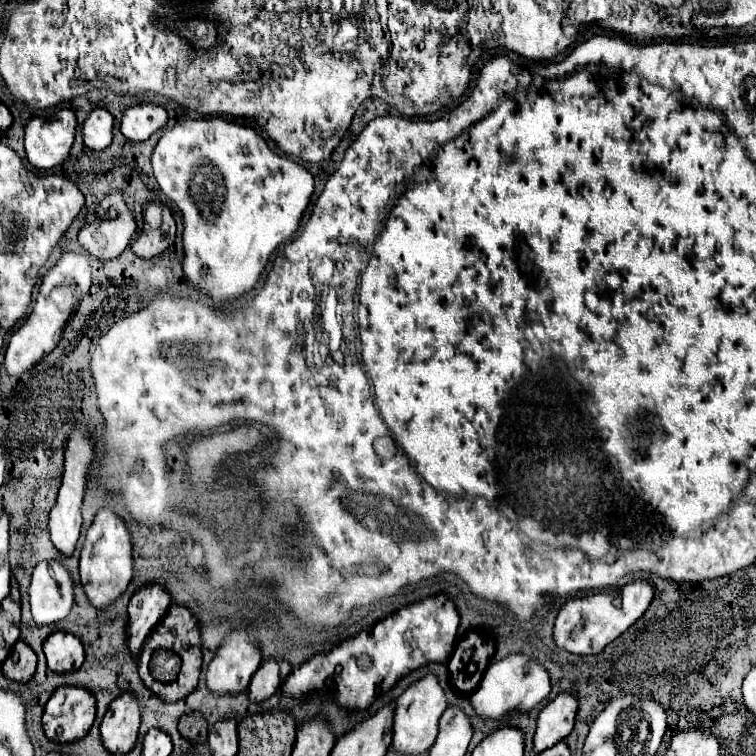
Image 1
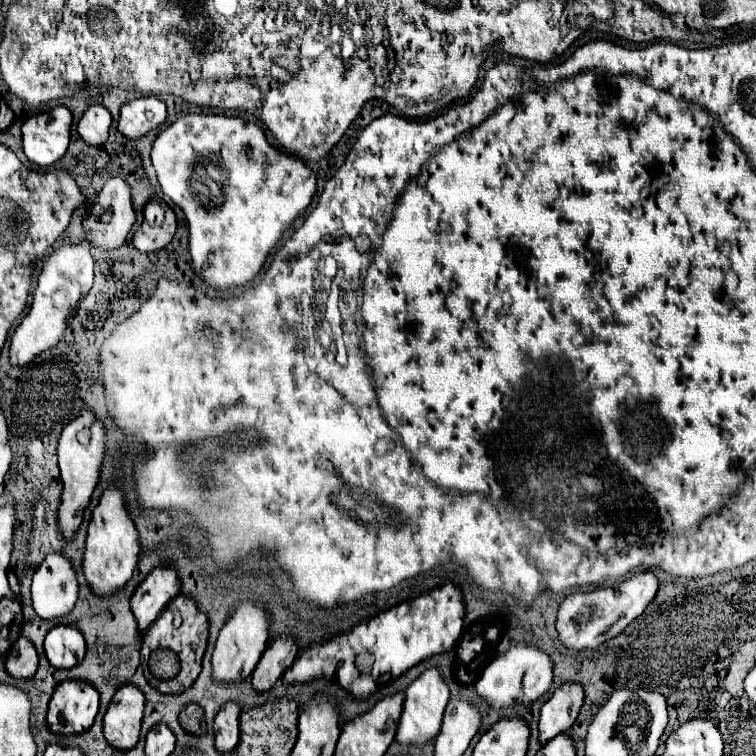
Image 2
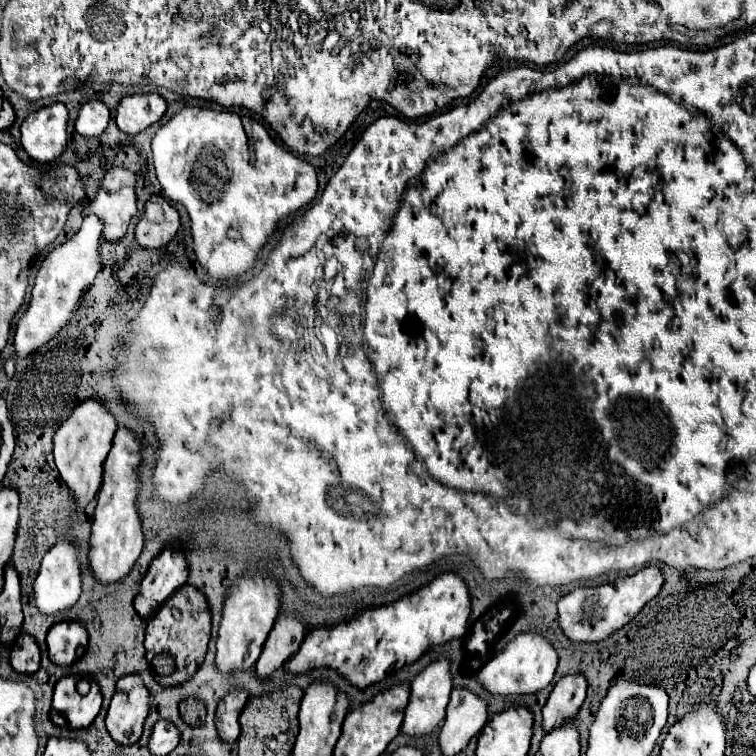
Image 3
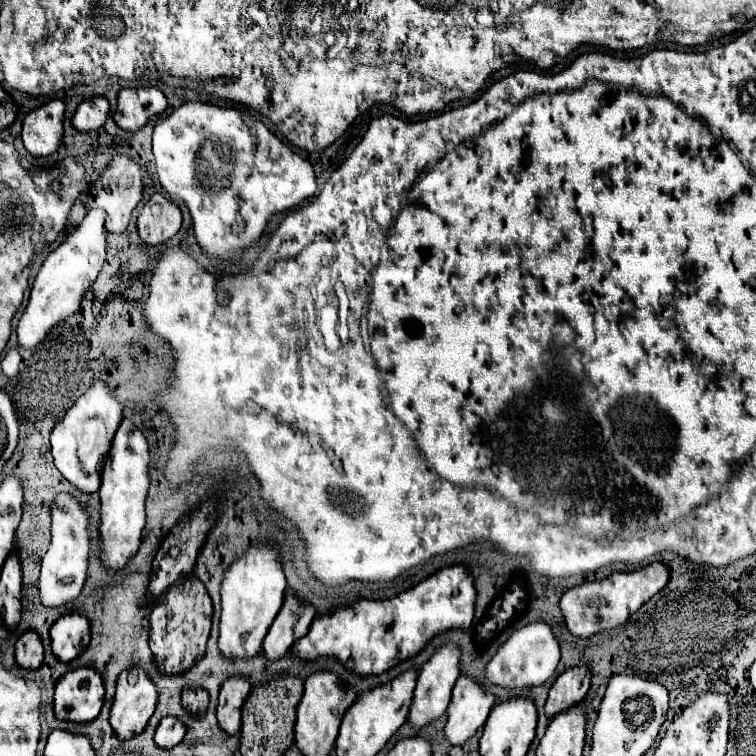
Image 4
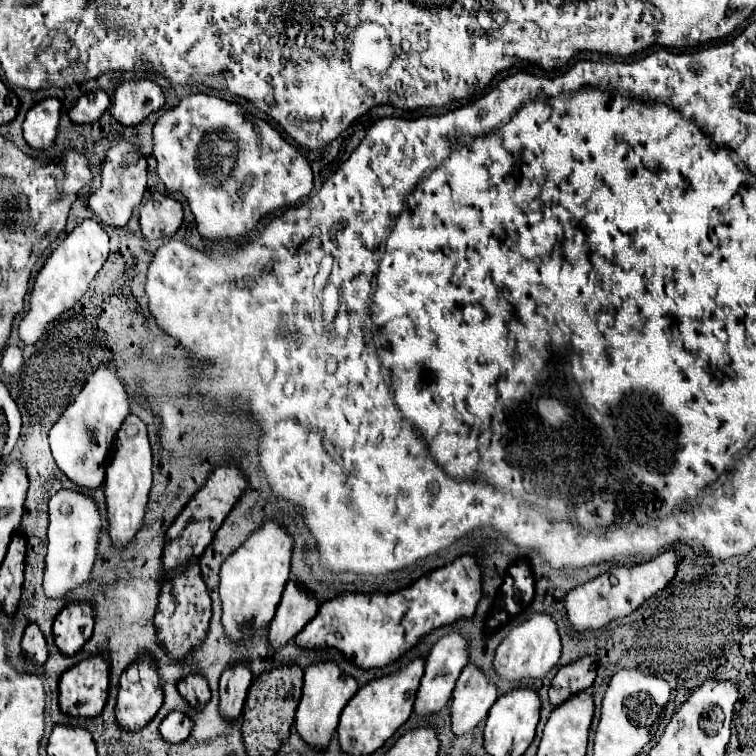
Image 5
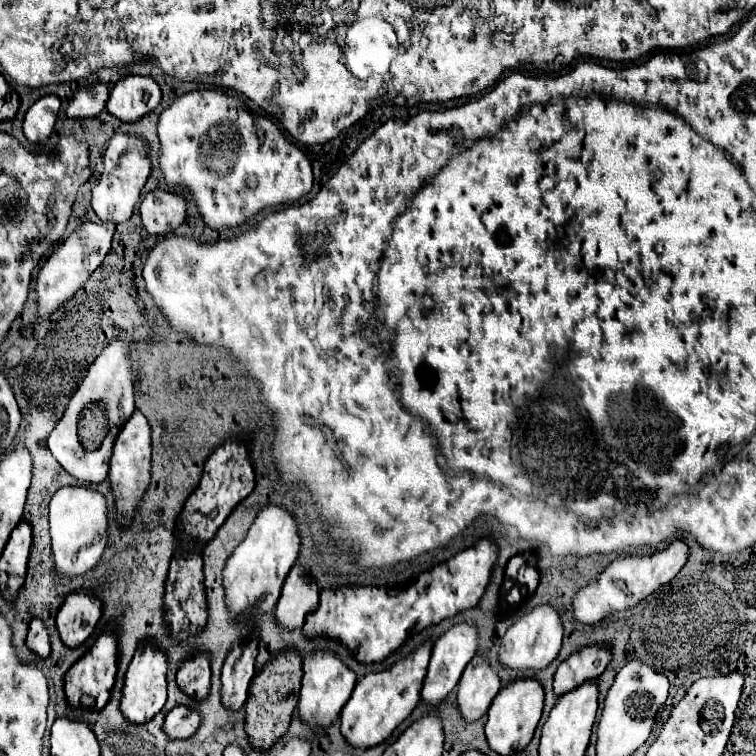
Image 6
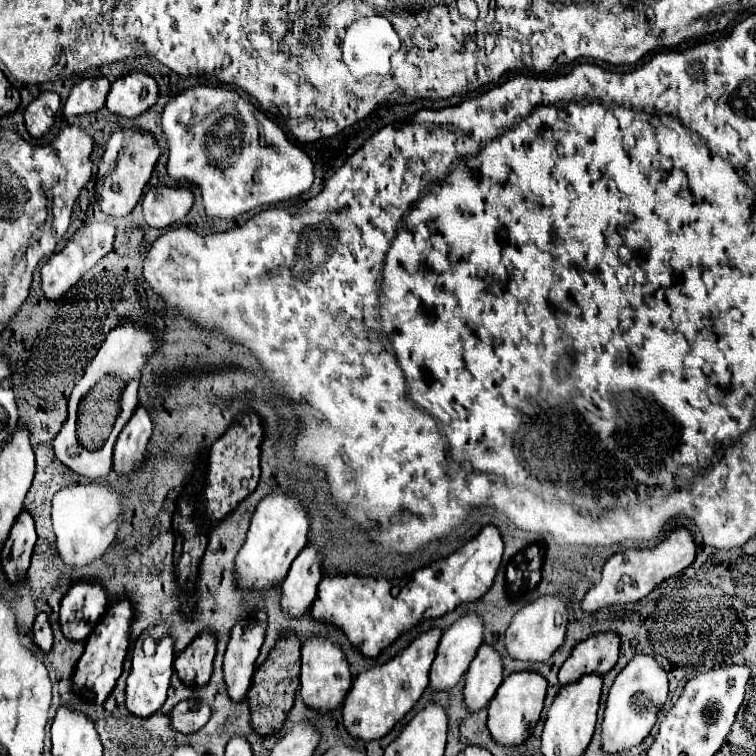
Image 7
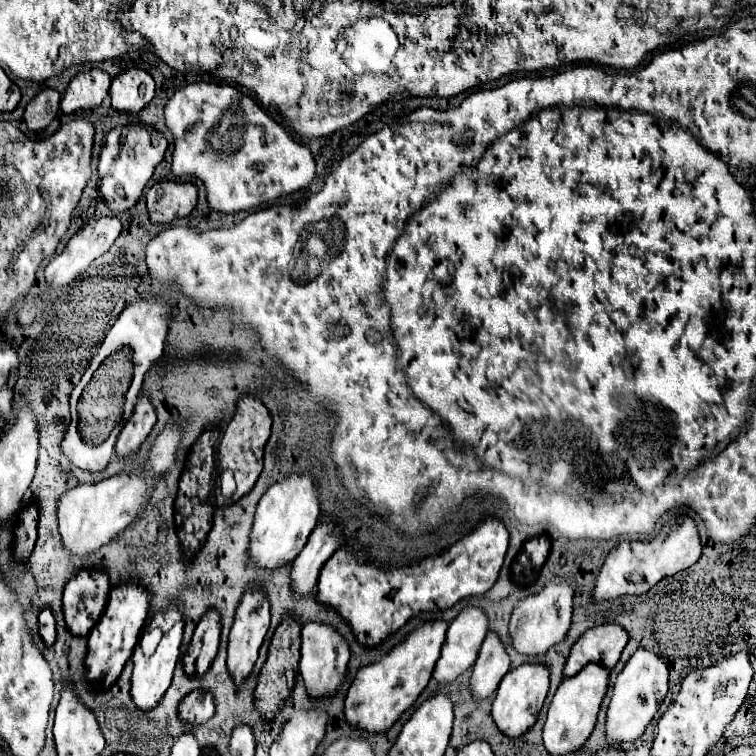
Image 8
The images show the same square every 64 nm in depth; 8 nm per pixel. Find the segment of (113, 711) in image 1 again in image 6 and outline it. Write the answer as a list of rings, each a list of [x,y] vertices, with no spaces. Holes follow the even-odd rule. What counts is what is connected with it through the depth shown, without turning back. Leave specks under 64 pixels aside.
[[[144,642],[144,650],[138,650],[128,666],[126,678],[124,678],[124,690],[122,690],[122,702],[120,710],[128,720],[134,720],[136,724],[152,720],[166,702],[166,674],[168,674],[168,656],[162,648]]]

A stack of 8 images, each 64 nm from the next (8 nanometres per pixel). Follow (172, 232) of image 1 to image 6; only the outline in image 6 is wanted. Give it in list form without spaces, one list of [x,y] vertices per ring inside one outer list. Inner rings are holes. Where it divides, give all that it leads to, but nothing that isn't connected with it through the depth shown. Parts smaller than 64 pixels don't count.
[[[152,190],[140,204],[142,224],[148,234],[166,236],[174,232],[186,218],[186,198],[174,192]]]

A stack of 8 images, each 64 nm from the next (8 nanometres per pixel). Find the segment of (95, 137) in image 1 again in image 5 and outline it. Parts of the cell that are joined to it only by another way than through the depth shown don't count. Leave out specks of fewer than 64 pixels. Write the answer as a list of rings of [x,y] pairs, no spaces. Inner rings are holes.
[[[92,90],[82,94],[68,114],[74,124],[92,124],[102,116],[102,112],[108,106],[110,106],[110,96],[104,90]]]

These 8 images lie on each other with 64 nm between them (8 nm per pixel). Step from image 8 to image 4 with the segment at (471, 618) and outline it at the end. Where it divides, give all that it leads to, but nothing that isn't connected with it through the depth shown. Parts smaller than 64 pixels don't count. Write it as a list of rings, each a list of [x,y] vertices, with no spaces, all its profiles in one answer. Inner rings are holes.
[[[446,642],[422,666],[420,676],[416,680],[414,700],[412,700],[412,708],[410,708],[410,714],[408,714],[408,720],[416,728],[426,726],[428,722],[440,718],[446,712],[448,702],[450,702],[450,694],[452,694],[452,688],[454,688],[454,682],[456,682],[458,676],[460,676],[460,648],[456,644],[452,644],[452,642]]]

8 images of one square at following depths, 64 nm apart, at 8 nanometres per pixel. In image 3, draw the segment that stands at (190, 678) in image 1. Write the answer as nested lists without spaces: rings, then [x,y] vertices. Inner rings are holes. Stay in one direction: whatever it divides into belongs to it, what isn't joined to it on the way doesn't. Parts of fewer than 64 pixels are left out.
[[[190,584],[178,588],[150,618],[146,628],[146,658],[152,660],[158,654],[170,654],[174,658],[174,672],[156,678],[164,686],[186,682],[206,656],[206,644],[210,640],[210,606],[206,596]]]

